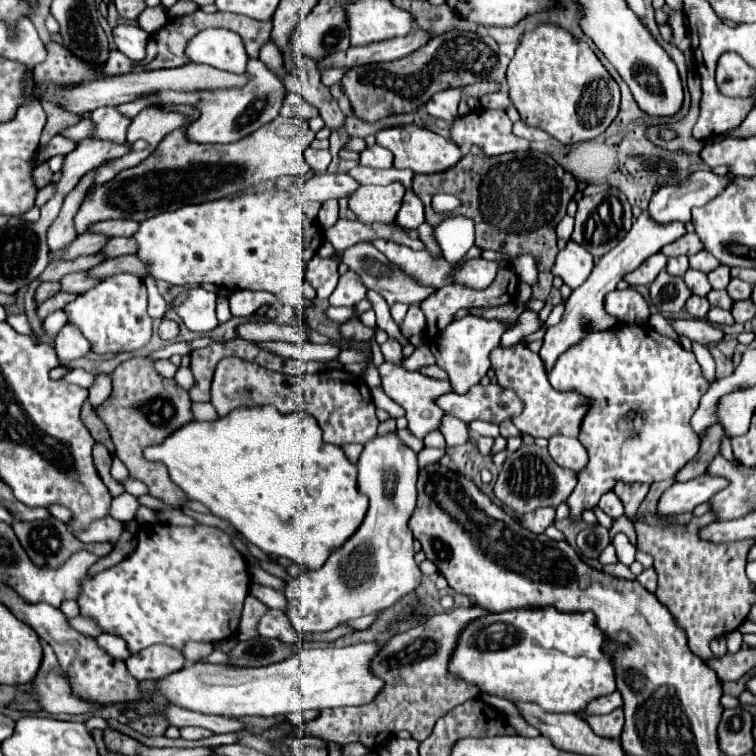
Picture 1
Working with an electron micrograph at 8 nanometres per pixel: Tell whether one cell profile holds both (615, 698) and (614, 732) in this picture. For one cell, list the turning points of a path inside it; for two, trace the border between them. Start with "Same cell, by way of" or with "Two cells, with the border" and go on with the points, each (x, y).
Two cells, with the border (584, 717), (591, 715), (604, 715), (610, 713), (611, 711), (614, 711), (615, 709), (618, 709), (619, 707), (622, 707)

